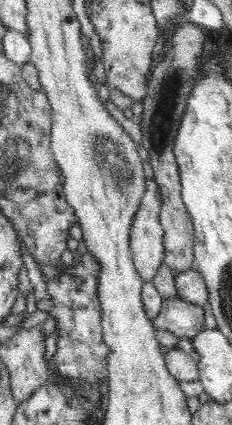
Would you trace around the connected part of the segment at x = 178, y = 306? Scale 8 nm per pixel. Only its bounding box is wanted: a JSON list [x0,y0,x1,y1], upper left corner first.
[153,296,207,341]

